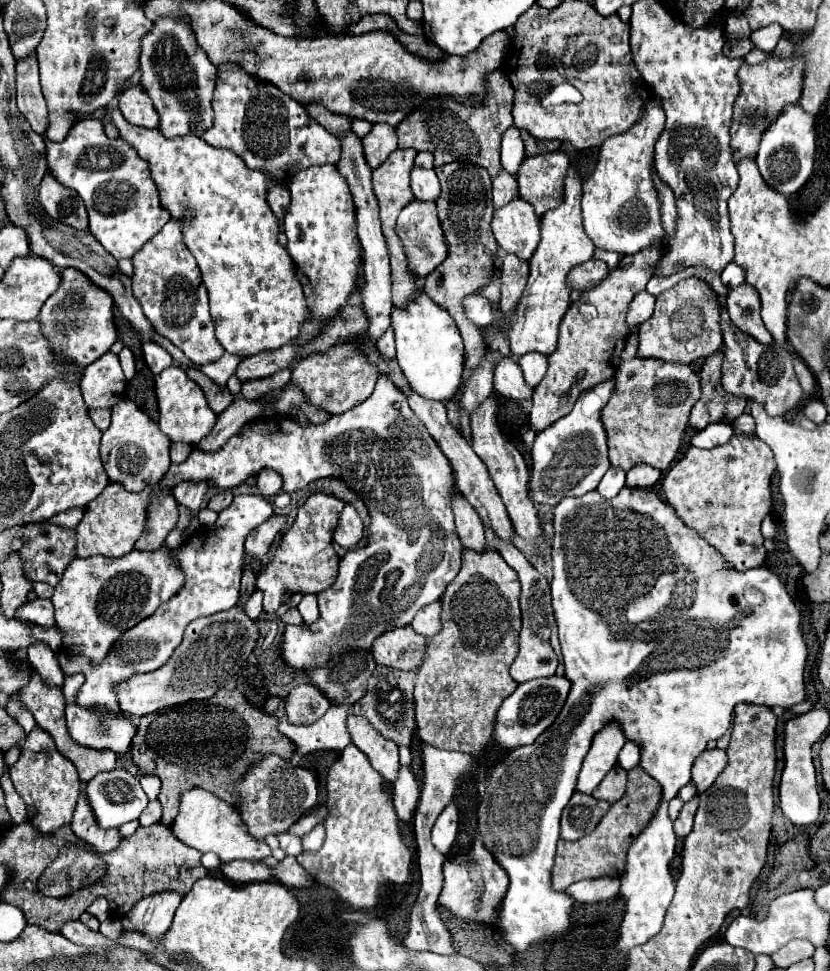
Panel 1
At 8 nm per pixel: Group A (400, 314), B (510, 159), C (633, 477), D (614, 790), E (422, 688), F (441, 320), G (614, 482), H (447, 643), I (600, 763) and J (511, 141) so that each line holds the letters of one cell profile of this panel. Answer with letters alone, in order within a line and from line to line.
A F
B J
C
D
E H
G
I

